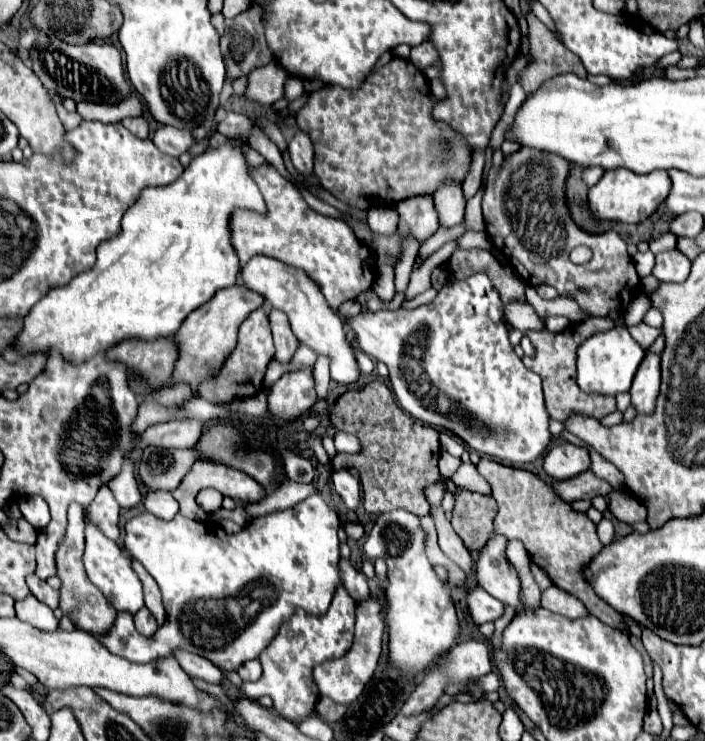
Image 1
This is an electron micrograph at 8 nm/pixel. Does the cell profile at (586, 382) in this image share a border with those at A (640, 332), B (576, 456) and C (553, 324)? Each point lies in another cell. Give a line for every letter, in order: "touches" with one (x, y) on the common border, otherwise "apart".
A: touches (635, 340)
B: apart
C: apart

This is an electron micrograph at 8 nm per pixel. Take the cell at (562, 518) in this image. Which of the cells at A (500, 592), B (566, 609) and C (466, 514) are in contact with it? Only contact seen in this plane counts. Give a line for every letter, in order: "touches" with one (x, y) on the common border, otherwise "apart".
A: touches (501, 534)
B: touches (573, 595)
C: touches (496, 511)

